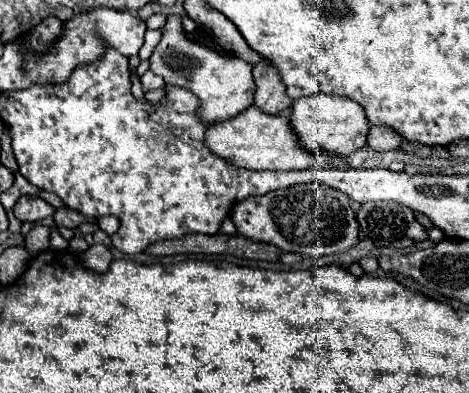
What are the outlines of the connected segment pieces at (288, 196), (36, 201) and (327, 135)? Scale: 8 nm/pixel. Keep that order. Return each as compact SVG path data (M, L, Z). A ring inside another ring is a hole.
M297 184L289 190L249 196L231 210L237 232L253 242L273 244L281 252L297 252L303 256L339 254L359 242L359 224L355 220L351 200L325 184Z
M21 196L21 200L15 204L13 210L21 222L39 222L55 212L55 208L49 206L39 196Z
M315 94L307 98L299 98L291 106L291 114L287 116L289 124L299 138L299 144L309 152L327 152L331 156L349 156L351 152L365 146L365 136L369 132L369 124L363 108L353 100L343 96Z

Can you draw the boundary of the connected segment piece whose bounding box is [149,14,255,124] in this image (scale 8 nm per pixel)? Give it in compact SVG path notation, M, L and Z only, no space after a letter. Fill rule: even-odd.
M173 14L161 28L161 40L153 48L153 54L149 58L149 70L161 76L165 84L185 88L191 94L195 94L199 100L197 114L203 122L213 124L227 120L253 104L253 92L255 92L255 82L251 76L253 66L237 56L223 56L207 46L191 42L183 34L181 18Z

